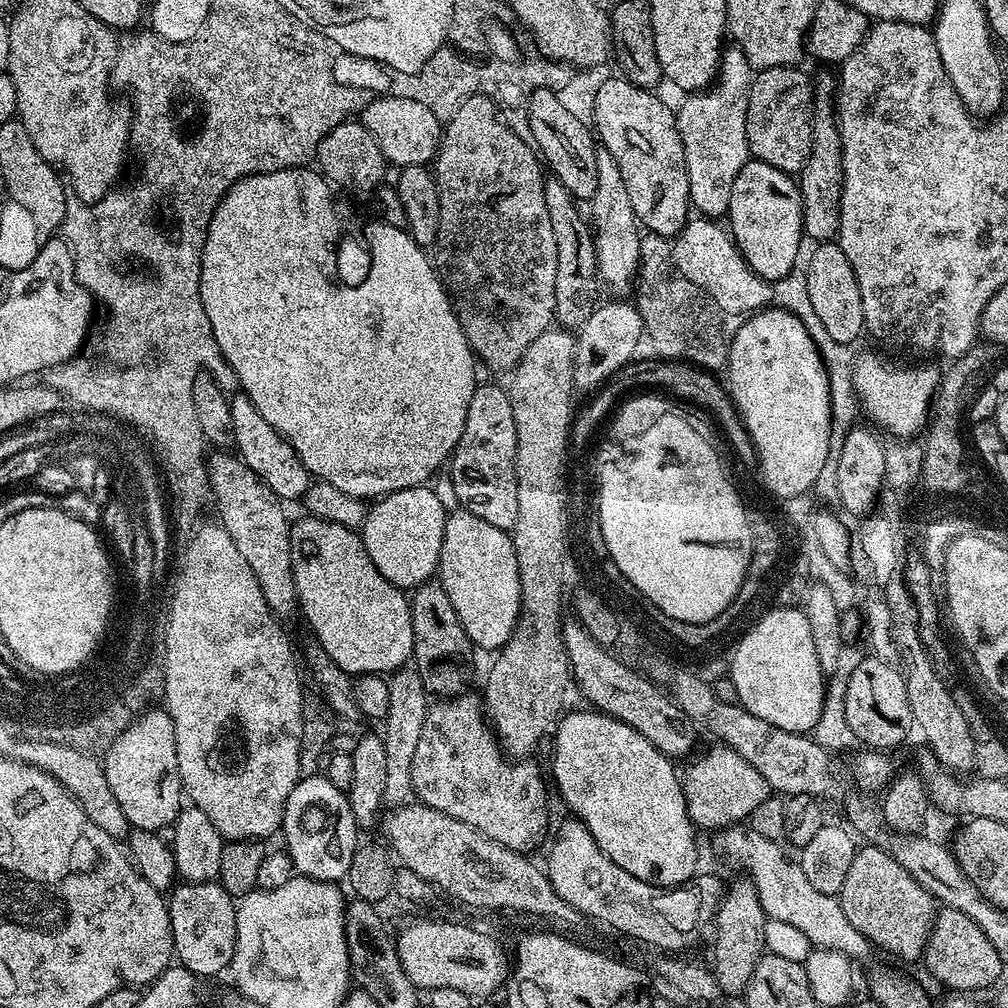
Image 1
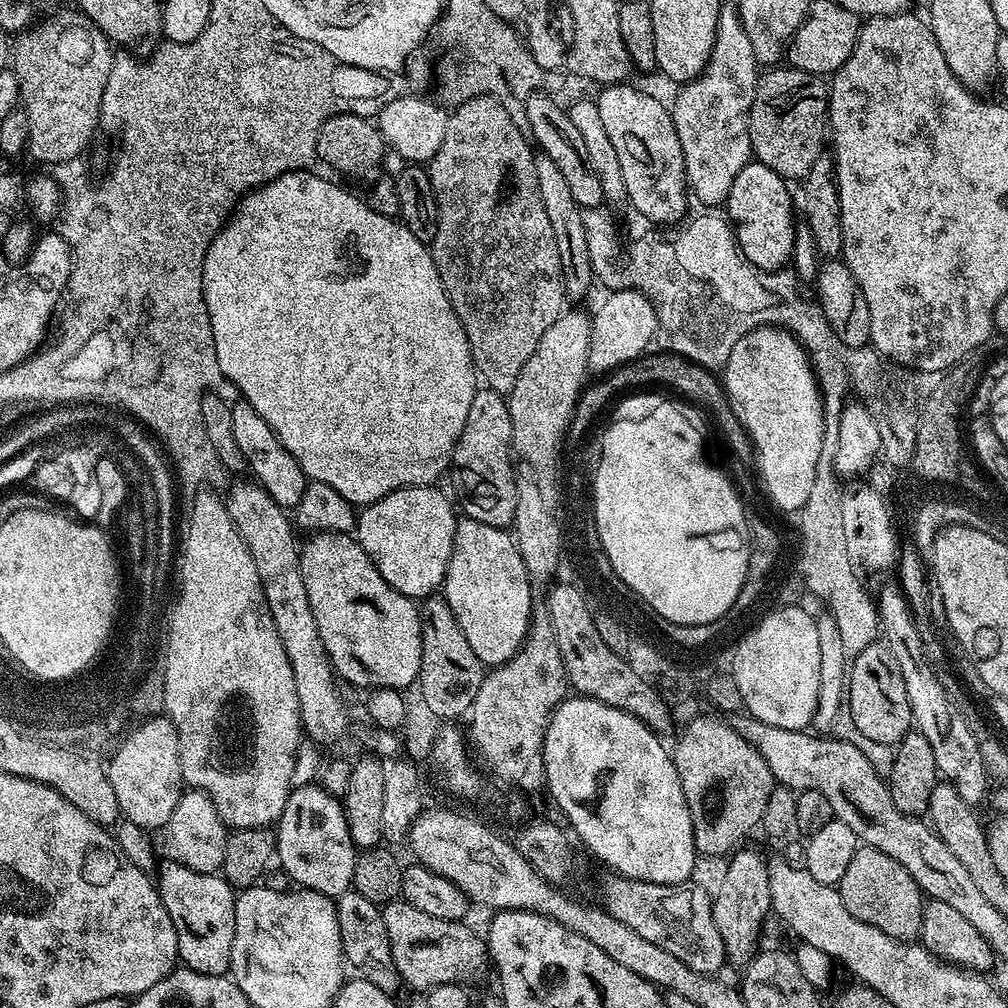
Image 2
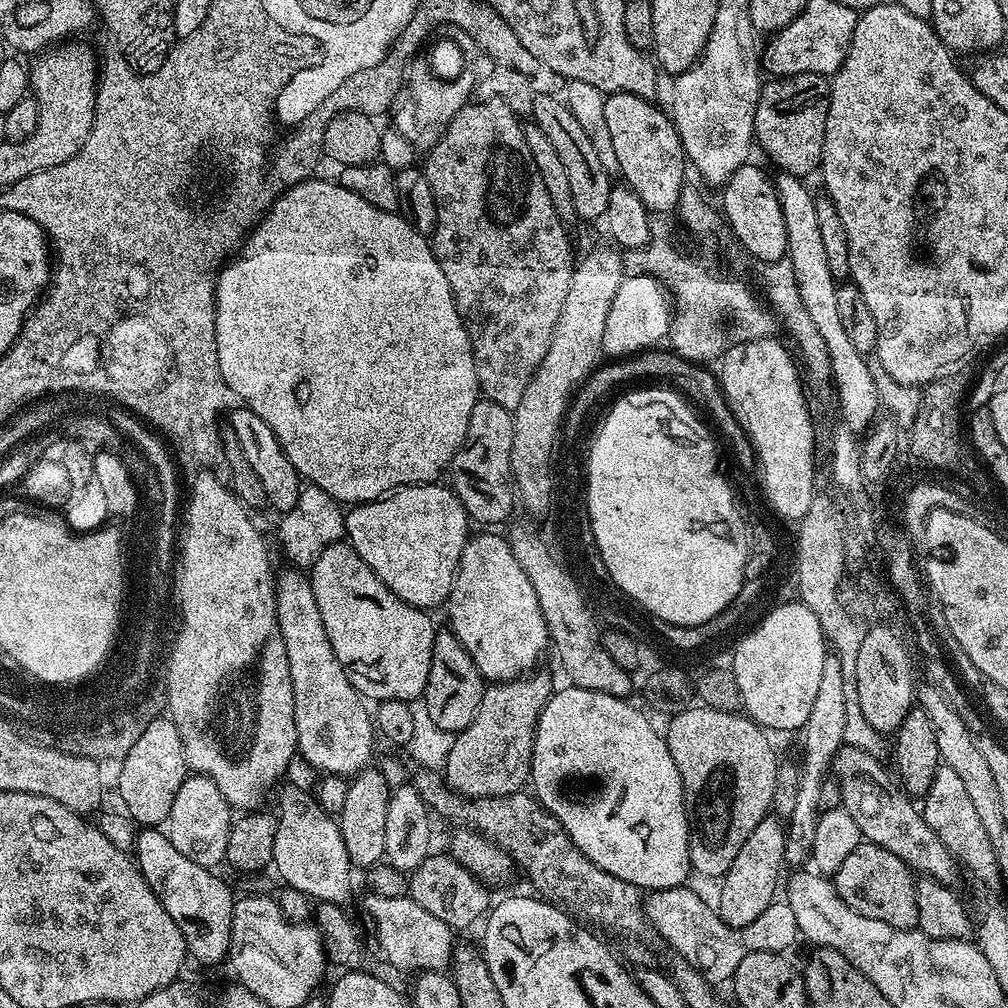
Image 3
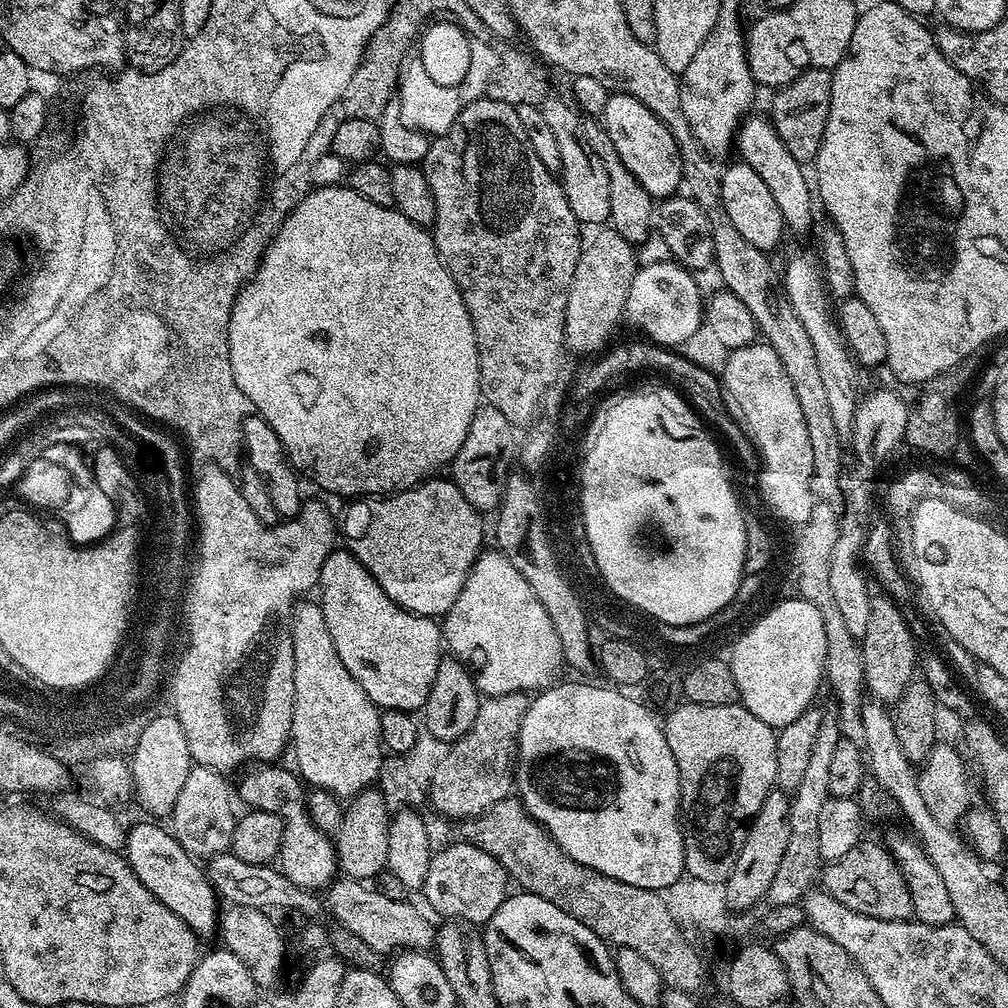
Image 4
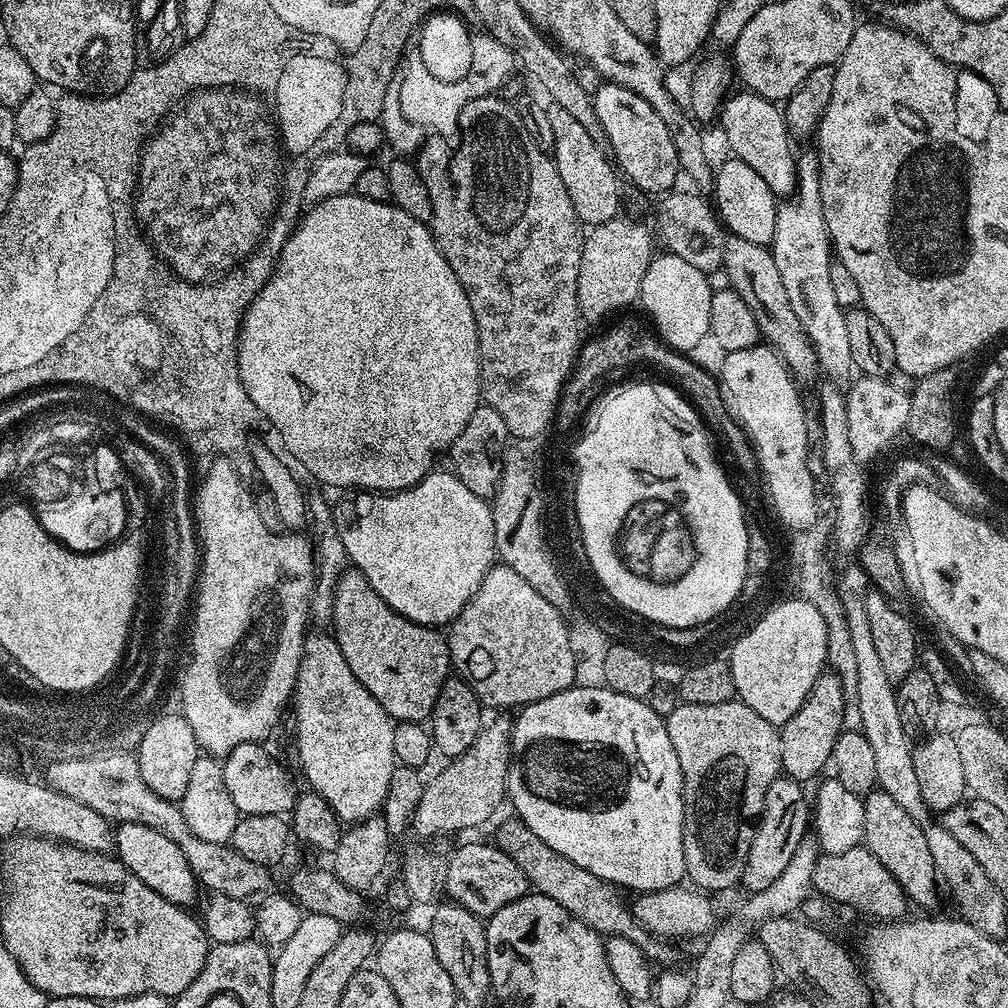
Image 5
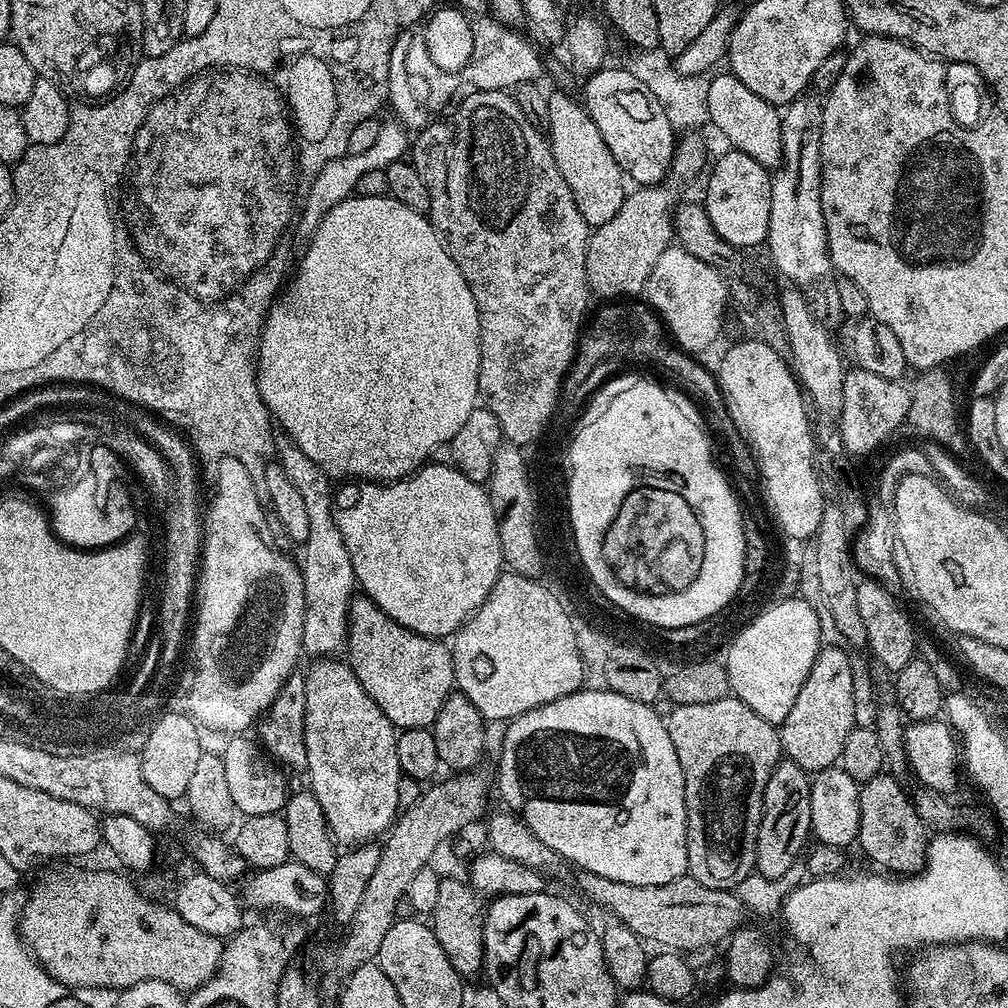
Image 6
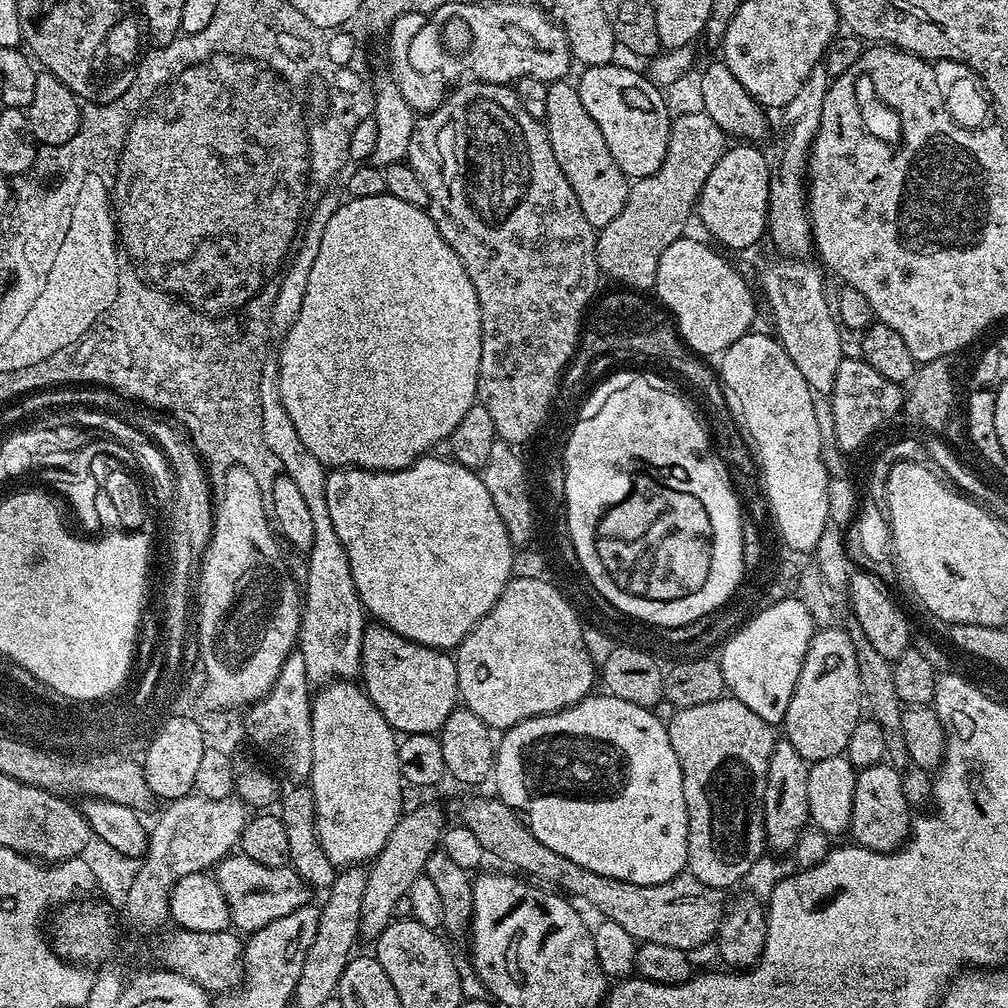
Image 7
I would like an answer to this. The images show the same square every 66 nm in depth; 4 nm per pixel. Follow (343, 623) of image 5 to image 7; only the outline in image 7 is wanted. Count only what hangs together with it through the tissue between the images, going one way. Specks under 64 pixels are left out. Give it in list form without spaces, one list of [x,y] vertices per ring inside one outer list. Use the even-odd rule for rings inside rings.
[[[379,622],[365,627],[359,679],[388,725],[409,736],[439,733],[460,700],[456,661],[447,651],[410,642]]]

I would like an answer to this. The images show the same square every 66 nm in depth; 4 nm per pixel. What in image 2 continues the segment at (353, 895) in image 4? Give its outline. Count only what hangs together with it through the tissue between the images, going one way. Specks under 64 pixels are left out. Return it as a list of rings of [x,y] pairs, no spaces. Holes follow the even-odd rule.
[[[389,902],[383,905],[386,932],[389,934],[390,954],[401,981],[412,990],[427,990],[443,984],[471,985],[471,980],[480,980],[490,972],[488,946],[483,935],[475,936],[466,923],[459,920],[443,920],[431,917],[403,902]]]

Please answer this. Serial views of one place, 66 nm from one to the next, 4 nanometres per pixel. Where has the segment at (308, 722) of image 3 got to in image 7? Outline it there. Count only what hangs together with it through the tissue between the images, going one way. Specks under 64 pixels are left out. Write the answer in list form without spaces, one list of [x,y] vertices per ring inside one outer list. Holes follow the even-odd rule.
[[[333,680],[332,683],[323,685],[313,695],[312,698],[312,733],[314,734],[314,762],[312,763],[312,774],[310,777],[310,787],[314,794],[314,810],[316,811],[316,829],[318,838],[330,858],[330,862],[337,866],[364,866],[376,859],[376,856],[386,846],[386,838],[390,838],[390,830],[400,821],[402,806],[402,788],[404,781],[400,779],[400,767],[398,766],[398,733],[395,728],[390,727],[386,718],[374,706],[374,702],[369,698],[359,683],[352,680]]]

